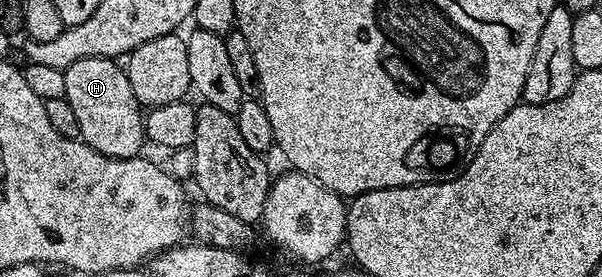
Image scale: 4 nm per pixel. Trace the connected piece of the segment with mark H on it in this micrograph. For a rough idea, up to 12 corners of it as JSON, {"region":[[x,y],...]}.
{"region":[[91,57],[65,70],[79,138],[116,159],[146,146],[124,66]]}

